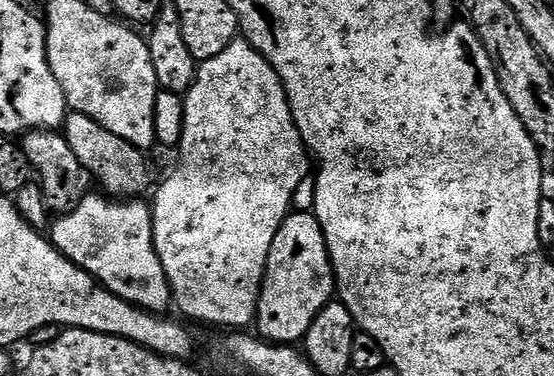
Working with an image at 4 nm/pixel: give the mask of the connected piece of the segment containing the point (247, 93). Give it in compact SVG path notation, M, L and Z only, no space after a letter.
M236 38L229 46L225 46L225 50L221 50L221 54L217 54L213 58L202 61L195 69L195 81L191 83L191 88L185 93L185 99L183 102L183 133L179 138L177 145L177 151L179 151L179 161L175 164L175 169L167 176L167 181L159 188L159 193L156 194L155 200L153 199L153 207L151 209L151 217L153 218L153 234L155 235L155 249L157 254L161 258L161 266L165 266L165 274L167 275L167 281L171 287L171 294L173 297L174 307L180 308L184 312L182 315L186 317L188 321L200 320L203 324L216 324L219 328L227 328L226 330L243 330L248 326L246 324L254 325L257 320L257 313L259 310L259 291L263 289L263 275L267 269L267 259L269 258L269 246L273 246L273 238L277 238L277 230L283 225L283 220L292 211L293 205L291 203L295 200L295 191L303 184L303 179L307 176L307 160L309 164L309 153L307 151L307 145L304 144L301 134L297 130L295 125L295 119L291 113L291 107L287 101L287 95L285 94L285 86L281 82L281 78L277 74L277 70L273 68L271 63L258 51L253 45L250 39Z

